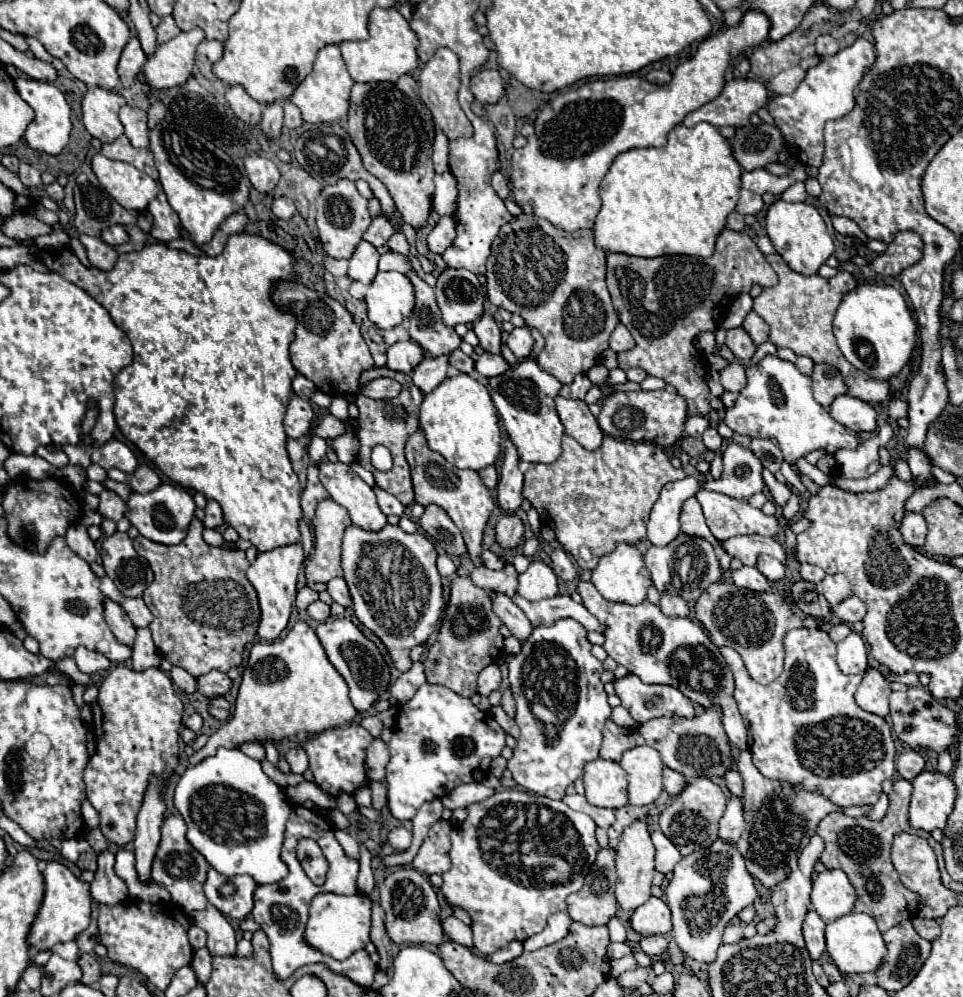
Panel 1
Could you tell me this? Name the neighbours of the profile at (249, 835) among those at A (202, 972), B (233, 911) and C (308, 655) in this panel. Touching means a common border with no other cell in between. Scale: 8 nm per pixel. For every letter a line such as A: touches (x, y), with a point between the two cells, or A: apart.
A: apart
B: touches (235, 874)
C: touches (215, 753)

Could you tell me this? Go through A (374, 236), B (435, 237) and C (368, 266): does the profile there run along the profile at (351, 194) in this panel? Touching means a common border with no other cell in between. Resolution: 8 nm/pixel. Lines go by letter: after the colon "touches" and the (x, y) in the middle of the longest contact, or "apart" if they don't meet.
A: touches (369, 225)
B: apart
C: touches (355, 249)

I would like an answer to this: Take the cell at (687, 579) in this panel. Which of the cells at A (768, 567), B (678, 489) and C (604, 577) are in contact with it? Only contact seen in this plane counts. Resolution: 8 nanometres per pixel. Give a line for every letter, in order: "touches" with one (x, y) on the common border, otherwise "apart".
A: apart
B: touches (666, 544)
C: touches (647, 569)

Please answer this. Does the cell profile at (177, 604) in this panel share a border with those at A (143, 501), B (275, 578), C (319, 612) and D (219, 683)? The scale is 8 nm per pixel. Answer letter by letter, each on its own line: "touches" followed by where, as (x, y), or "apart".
A: touches (169, 544)
B: touches (257, 598)
C: apart
D: touches (211, 671)

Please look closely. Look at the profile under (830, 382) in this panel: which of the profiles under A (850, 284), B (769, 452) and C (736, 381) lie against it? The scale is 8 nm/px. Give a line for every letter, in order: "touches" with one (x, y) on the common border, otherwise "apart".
A: touches (837, 370)
B: apart
C: apart

